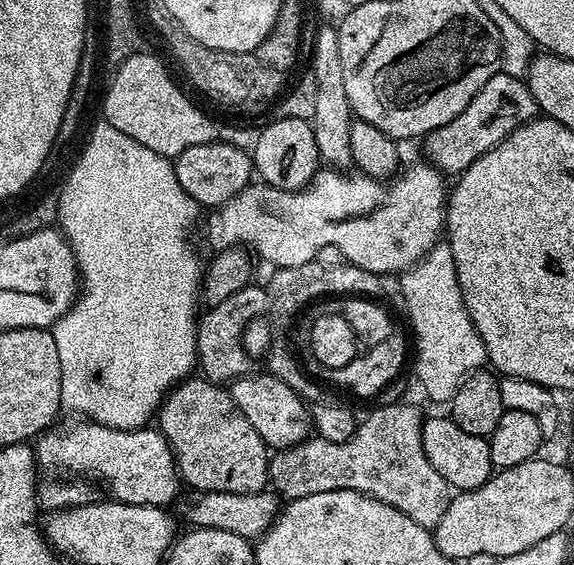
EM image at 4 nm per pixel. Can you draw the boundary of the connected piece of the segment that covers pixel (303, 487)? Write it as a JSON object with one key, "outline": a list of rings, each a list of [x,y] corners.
{"outline":[[[392,402],[370,411],[368,419],[361,426],[359,423],[352,437],[344,442],[312,436],[297,446],[276,450],[269,460],[271,489],[288,500],[314,492],[357,490],[398,508],[414,524],[435,528],[448,507],[450,487],[434,472],[434,464],[426,460],[422,446],[424,419],[418,407]]]}

